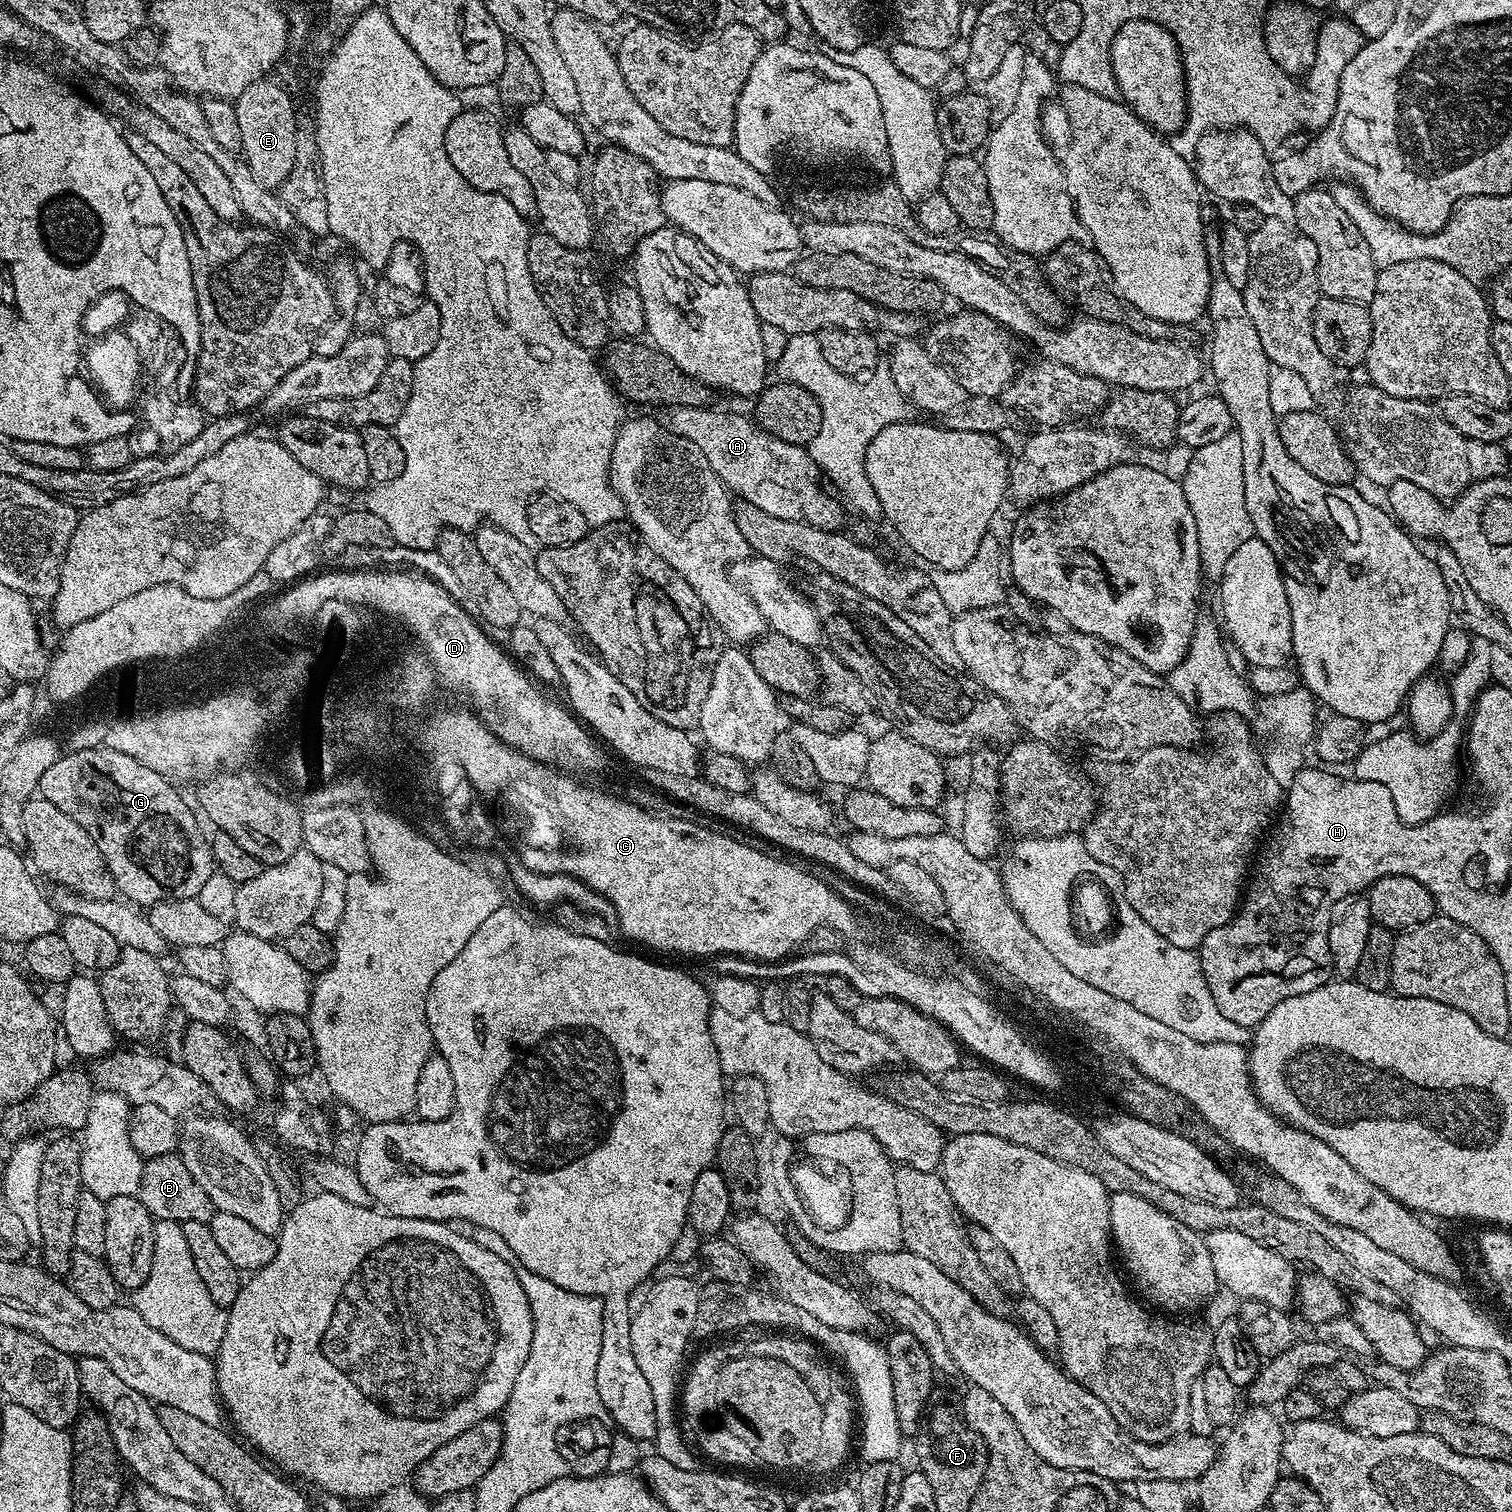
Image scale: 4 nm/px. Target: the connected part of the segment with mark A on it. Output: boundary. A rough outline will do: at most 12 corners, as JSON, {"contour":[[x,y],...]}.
{"contour":[[672,408],[729,493],[824,532],[845,505],[807,447],[751,416]]}

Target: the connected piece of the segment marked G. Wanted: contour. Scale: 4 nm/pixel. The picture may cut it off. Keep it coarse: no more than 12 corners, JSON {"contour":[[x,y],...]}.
{"contour":[[64,752],[38,792],[147,910],[214,865],[182,792],[129,755]]}

